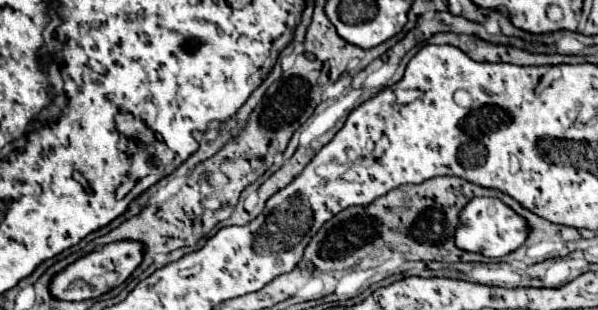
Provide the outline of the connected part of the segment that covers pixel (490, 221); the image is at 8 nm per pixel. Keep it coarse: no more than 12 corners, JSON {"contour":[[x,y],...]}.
{"contour":[[495,197],[471,199],[455,243],[495,259],[521,247],[527,223]]}

